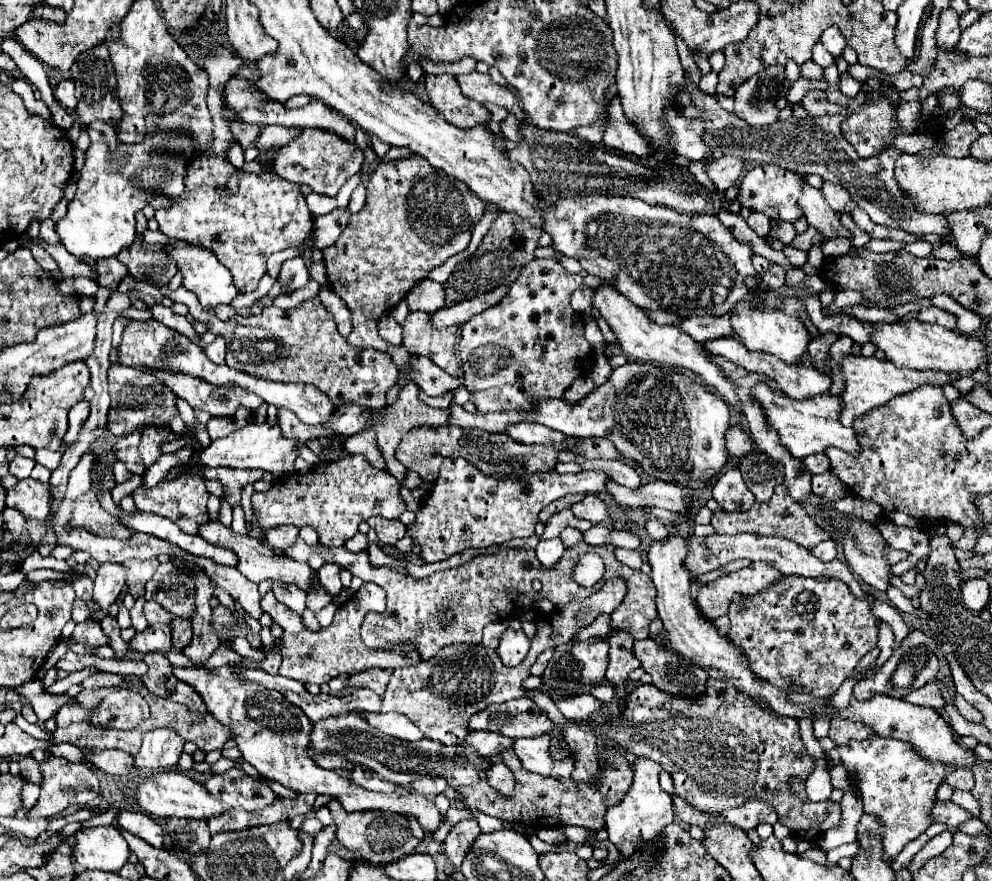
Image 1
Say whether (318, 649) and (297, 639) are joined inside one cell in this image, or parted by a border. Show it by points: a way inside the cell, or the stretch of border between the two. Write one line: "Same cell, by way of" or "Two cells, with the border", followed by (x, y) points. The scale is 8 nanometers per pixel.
Same cell, by way of (312, 639)

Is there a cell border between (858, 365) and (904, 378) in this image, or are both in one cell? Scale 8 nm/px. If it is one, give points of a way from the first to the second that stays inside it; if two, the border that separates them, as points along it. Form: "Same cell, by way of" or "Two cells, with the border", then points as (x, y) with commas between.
Same cell, by way of (882, 380)

